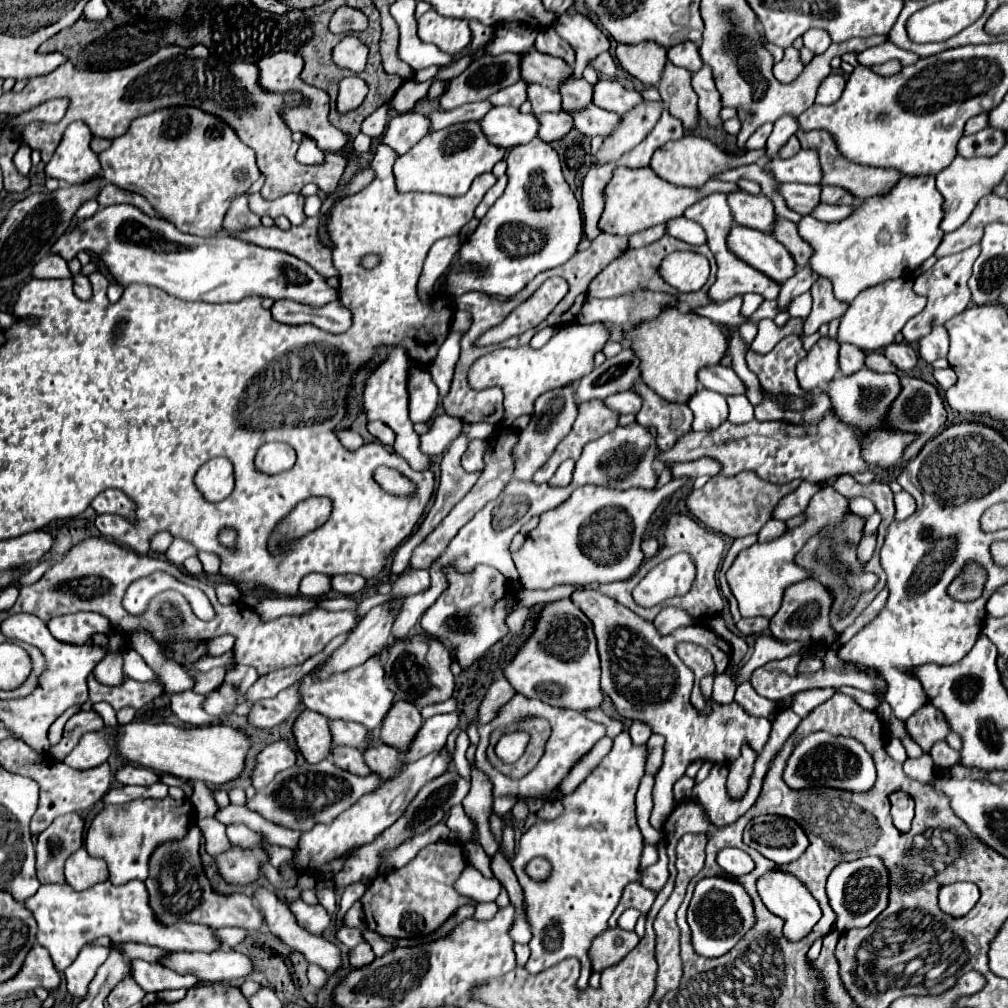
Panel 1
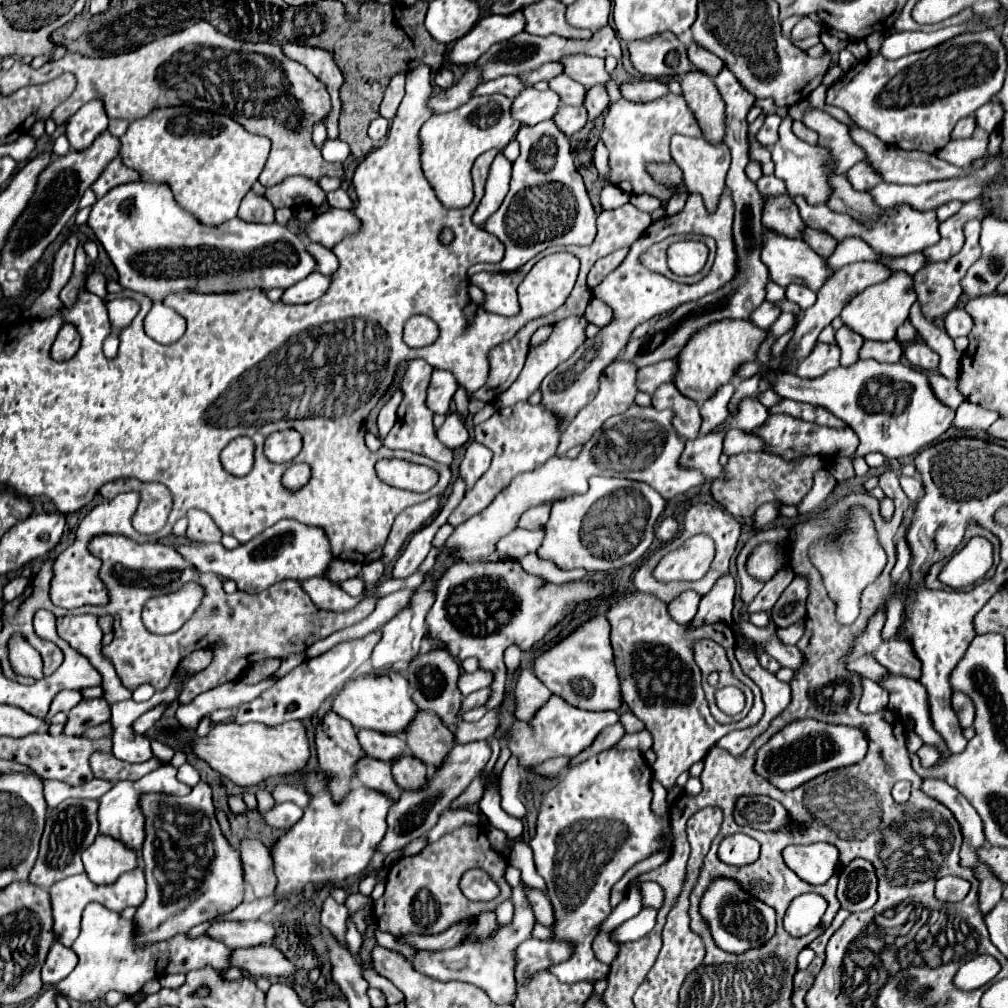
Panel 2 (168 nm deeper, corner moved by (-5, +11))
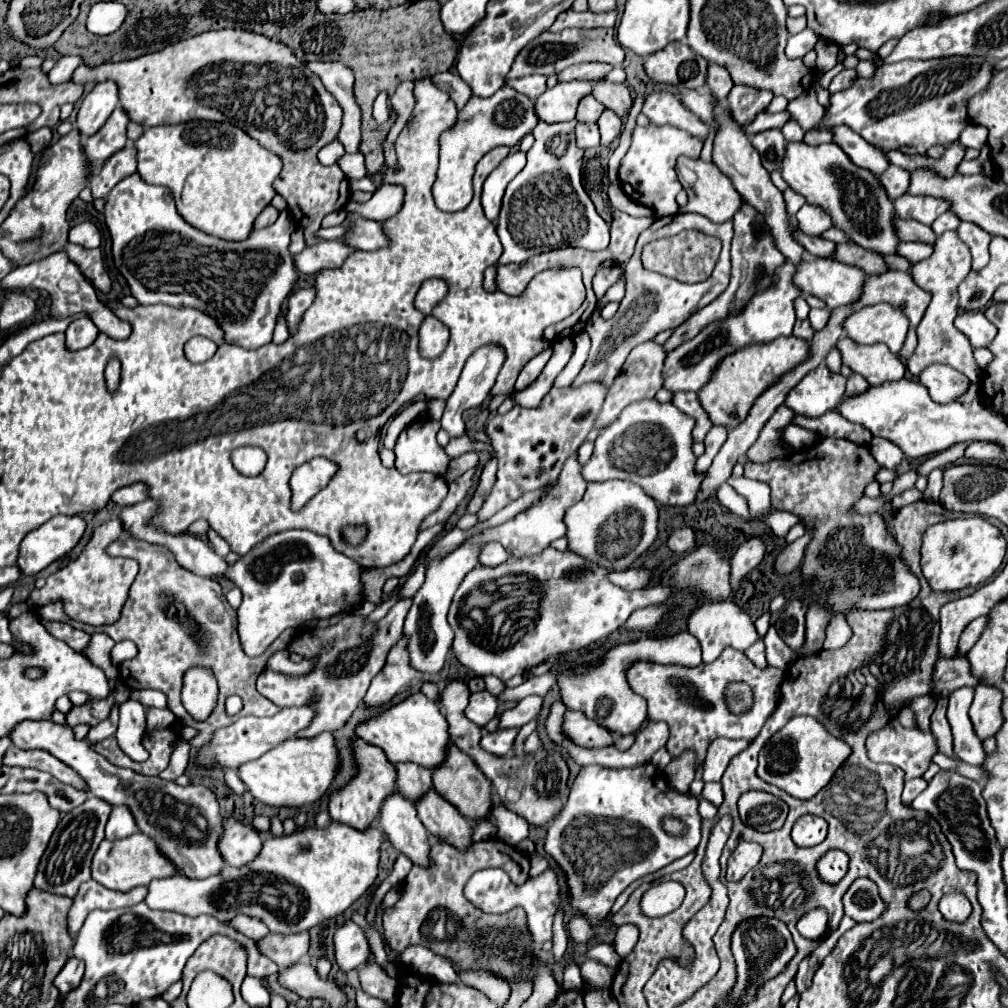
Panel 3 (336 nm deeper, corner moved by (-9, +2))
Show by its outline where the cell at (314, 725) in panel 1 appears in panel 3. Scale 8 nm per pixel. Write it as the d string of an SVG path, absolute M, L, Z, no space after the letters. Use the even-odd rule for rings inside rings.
M352 737L352 749L354 749L354 761L356 761L356 775L352 781L344 783L338 791L330 795L328 801L328 813L334 821L350 825L354 829L366 829L380 813L380 807L384 799L396 789L396 771L394 765L376 749L376 745L366 745L364 739Z

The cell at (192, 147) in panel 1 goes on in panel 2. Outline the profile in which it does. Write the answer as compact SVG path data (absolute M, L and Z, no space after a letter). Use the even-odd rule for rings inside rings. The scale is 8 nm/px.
M188 106L160 108L144 118L134 120L128 126L126 134L120 138L120 142L120 156L128 168L140 172L146 182L168 182L174 198L178 200L178 206L206 226L220 226L236 216L242 198L252 190L252 184L258 180L270 154L268 138L246 132L238 122L228 116Z

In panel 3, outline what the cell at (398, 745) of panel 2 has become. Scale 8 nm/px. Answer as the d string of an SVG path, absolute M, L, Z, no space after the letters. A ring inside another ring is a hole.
M400 763L396 765L396 775L398 775L396 781L398 791L412 803L432 787L432 777L430 777L432 771L424 769L422 765Z

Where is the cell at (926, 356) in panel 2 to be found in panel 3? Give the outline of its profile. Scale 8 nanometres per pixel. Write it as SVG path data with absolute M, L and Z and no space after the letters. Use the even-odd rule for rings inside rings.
M928 365L924 373L920 373L920 381L928 387L930 397L936 403L954 401L968 389L968 377L948 365Z

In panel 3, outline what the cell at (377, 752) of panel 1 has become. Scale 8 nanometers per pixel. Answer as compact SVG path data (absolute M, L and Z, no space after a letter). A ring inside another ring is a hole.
M434 787L428 797L420 797L420 801L416 801L416 811L428 833L442 835L446 843L458 849L466 849L472 843L470 821L460 815L454 805L448 805L444 797L438 797Z

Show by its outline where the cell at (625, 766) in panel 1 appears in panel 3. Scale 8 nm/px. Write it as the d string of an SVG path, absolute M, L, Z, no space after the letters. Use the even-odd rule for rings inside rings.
M652 763L626 767L626 769L588 765L588 767L582 767L580 773L576 775L566 805L554 817L552 825L548 827L544 851L558 863L558 867L566 875L570 907L576 913L586 915L592 927L598 927L610 915L610 909L616 897L632 881L648 873L654 873L662 869L664 865L692 853L698 843L700 843L698 799L692 795L686 797L686 795L676 793L668 785L664 773L656 769ZM664 817L676 817L684 825L682 835L664 833L664 825L660 825Z

